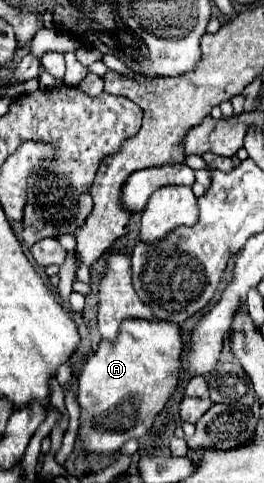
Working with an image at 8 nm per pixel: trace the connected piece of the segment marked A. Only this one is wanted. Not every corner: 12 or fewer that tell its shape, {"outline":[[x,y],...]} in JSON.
{"outline":[[124,321],[78,377],[84,453],[148,433],[176,389],[176,323]]}

